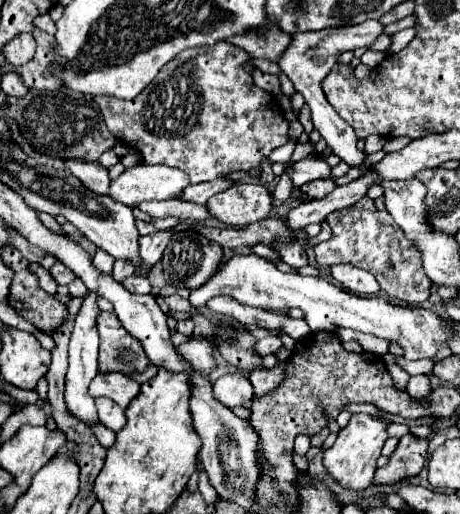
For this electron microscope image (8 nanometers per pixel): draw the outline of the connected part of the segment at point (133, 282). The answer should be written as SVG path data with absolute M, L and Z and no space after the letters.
M132 275L132 277L124 279L122 285L124 285L128 291L132 291L132 293L148 293L148 291L150 291L150 281L148 281L148 285L140 285L140 277L138 277L138 275Z

